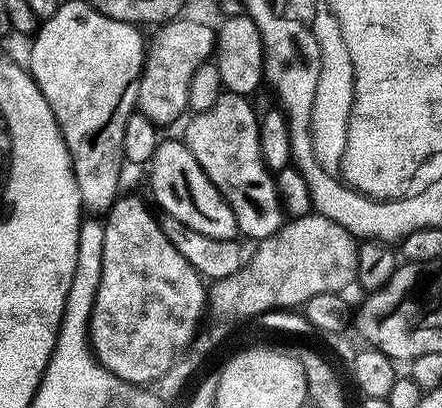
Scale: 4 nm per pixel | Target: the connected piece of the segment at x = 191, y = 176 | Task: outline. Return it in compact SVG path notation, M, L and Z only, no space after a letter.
M165 138L152 154L152 195L156 198L155 206L161 207L164 215L182 221L190 229L198 233L206 233L206 237L219 239L235 239L238 235L238 221L230 209L230 205L222 197L219 189L212 184L210 177L194 161L194 153L190 153L187 142Z

